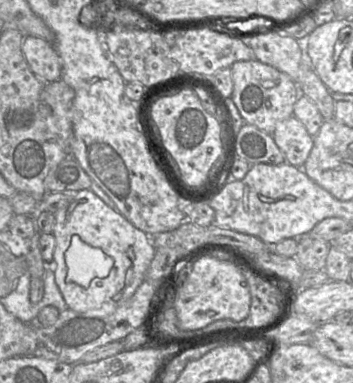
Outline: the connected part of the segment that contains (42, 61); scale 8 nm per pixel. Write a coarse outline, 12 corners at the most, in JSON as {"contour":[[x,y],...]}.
{"contour":[[27,36],[22,52],[44,83],[61,79],[52,43]]}

